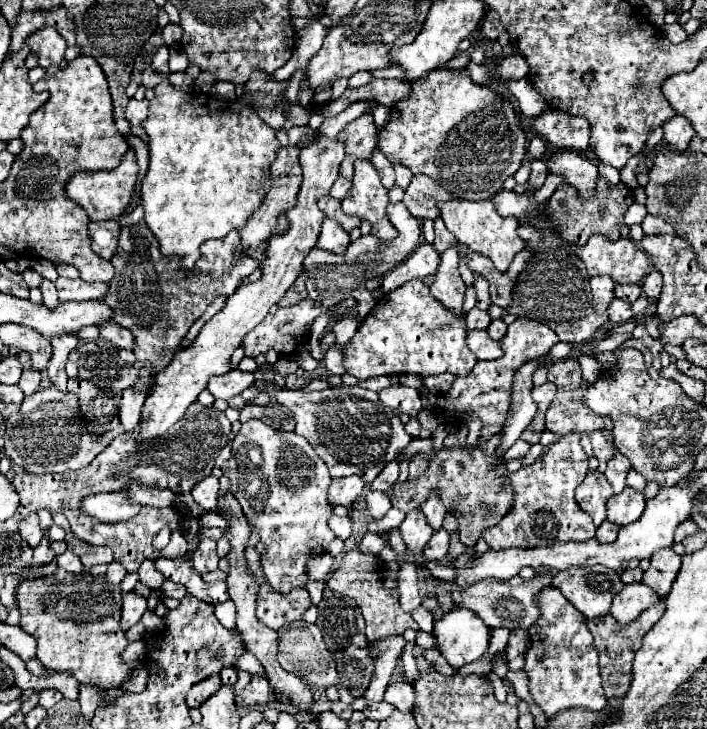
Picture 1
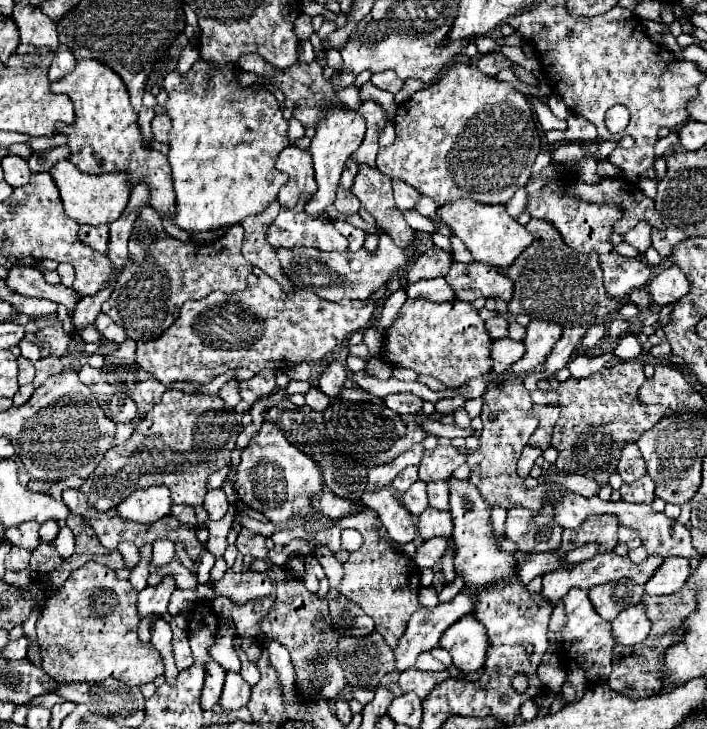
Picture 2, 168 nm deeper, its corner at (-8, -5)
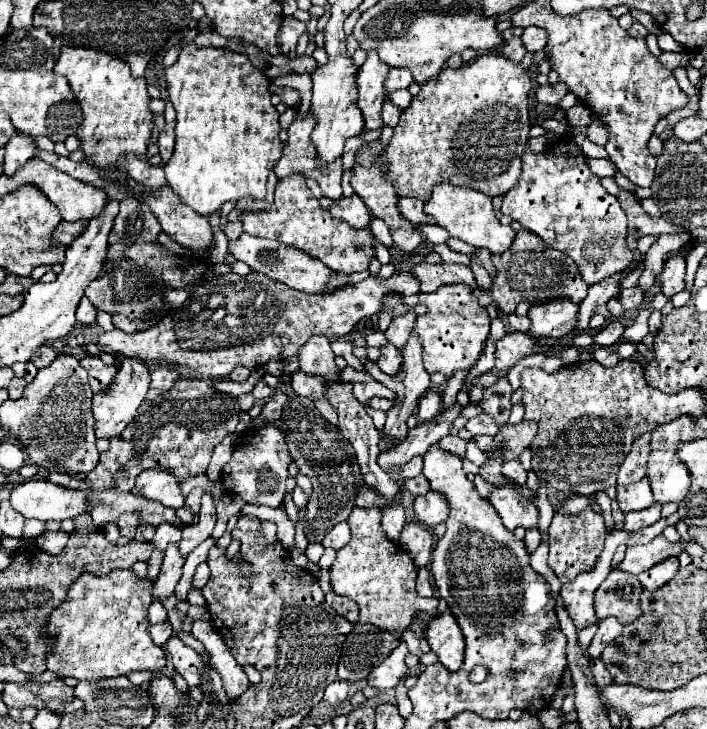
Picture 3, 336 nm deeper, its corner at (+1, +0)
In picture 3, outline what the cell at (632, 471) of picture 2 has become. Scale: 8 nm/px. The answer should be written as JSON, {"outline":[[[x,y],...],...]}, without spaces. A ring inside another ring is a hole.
{"outline":[[[642,435],[634,441],[632,451],[626,455],[620,473],[618,473],[618,485],[630,485],[640,481],[648,475],[648,455],[650,455],[650,441],[652,435]]]}

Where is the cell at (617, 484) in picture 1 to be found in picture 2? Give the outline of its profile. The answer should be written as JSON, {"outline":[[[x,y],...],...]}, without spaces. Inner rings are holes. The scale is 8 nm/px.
{"outline":[[[643,476],[641,480],[635,480],[633,484],[623,484],[621,486],[621,498],[625,502],[645,502],[651,504],[655,494],[653,494],[653,480],[649,480],[649,476]]]}

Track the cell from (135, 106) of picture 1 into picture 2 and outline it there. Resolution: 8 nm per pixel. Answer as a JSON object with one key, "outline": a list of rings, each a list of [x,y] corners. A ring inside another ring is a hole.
{"outline":[[[157,114],[151,122],[151,132],[153,132],[153,138],[167,144],[167,130],[171,128],[171,120],[167,114]]]}

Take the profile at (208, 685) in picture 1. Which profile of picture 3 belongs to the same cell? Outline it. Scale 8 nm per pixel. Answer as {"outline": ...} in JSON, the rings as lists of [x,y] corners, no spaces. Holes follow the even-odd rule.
{"outline":[[[176,635],[168,639],[166,643],[166,653],[176,669],[176,673],[180,673],[190,687],[194,685],[200,685],[200,677],[202,677],[202,661],[198,657],[198,653],[192,649],[192,647],[186,647]]]}

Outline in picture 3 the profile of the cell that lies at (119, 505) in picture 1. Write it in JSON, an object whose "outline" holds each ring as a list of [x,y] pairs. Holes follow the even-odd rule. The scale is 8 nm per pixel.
{"outline":[[[148,469],[142,471],[136,479],[136,487],[132,493],[142,493],[146,499],[160,501],[166,507],[180,509],[184,505],[184,495],[180,491],[178,479],[172,475],[172,471],[164,469]]]}

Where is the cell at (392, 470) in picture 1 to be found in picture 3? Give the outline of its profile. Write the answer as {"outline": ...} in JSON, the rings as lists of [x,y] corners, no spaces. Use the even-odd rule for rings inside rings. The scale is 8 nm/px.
{"outline":[[[422,457],[410,459],[410,461],[398,471],[398,475],[400,475],[402,479],[410,479],[410,477],[416,477],[416,475],[420,475],[420,473],[422,473]]]}

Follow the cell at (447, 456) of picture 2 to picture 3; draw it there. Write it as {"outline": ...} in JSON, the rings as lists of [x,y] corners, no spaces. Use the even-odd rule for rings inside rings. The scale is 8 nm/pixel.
{"outline":[[[448,435],[448,437],[444,437],[444,439],[438,441],[438,445],[440,445],[442,449],[446,449],[446,451],[458,455],[458,457],[464,457],[464,453],[466,453],[466,443],[468,443],[466,439],[460,439],[460,437],[454,437],[454,435]]]}

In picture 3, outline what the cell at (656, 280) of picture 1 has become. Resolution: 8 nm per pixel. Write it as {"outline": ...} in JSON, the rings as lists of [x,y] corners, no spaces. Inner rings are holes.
{"outline":[[[682,253],[670,255],[666,259],[662,273],[660,273],[660,289],[666,297],[672,297],[684,291],[684,275],[686,275],[686,259]]]}

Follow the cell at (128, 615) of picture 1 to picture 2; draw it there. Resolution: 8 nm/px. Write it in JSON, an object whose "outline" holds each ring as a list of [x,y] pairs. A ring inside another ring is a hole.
{"outline":[[[165,578],[157,586],[147,586],[145,590],[141,590],[137,594],[139,616],[141,618],[145,618],[149,614],[161,614],[163,616],[167,612],[169,596],[171,596],[173,590],[175,590],[175,580],[173,578]]]}

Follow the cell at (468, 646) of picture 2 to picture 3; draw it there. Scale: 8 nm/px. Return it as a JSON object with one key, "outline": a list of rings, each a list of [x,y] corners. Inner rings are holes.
{"outline":[[[444,611],[436,619],[428,623],[426,629],[426,641],[430,643],[432,651],[438,655],[438,661],[450,669],[458,671],[464,661],[464,635],[456,623],[456,619],[450,615],[450,611]]]}

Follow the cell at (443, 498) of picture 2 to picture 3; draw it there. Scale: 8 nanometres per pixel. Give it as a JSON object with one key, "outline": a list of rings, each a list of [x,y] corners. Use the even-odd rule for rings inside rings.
{"outline":[[[416,475],[416,477],[412,477],[412,479],[406,479],[406,481],[404,481],[404,487],[406,487],[414,497],[426,495],[426,493],[430,491],[430,483],[428,483],[428,479],[424,479],[424,475]]]}

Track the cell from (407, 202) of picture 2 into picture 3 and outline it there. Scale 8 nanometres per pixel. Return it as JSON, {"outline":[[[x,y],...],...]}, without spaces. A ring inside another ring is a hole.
{"outline":[[[400,197],[400,201],[398,201],[400,213],[402,213],[408,221],[412,221],[414,225],[436,224],[433,217],[426,215],[426,213],[422,211],[422,207],[424,207],[424,203],[422,203],[420,199]]]}

